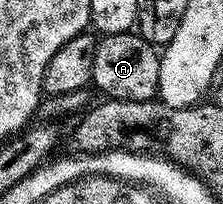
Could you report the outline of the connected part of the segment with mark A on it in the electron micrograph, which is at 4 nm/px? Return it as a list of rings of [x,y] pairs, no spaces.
[[[135,30],[113,35],[100,35],[94,49],[94,67],[91,86],[101,91],[101,96],[122,101],[150,101],[157,98],[159,63],[161,52],[153,44],[147,43]]]

